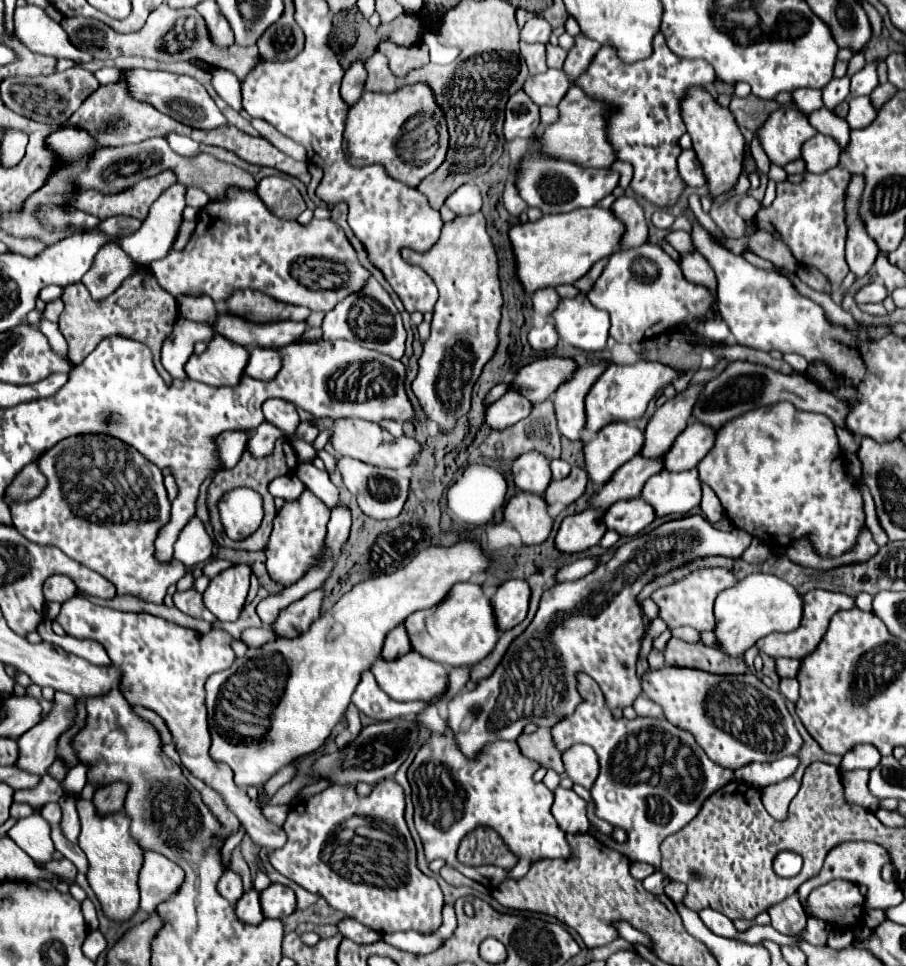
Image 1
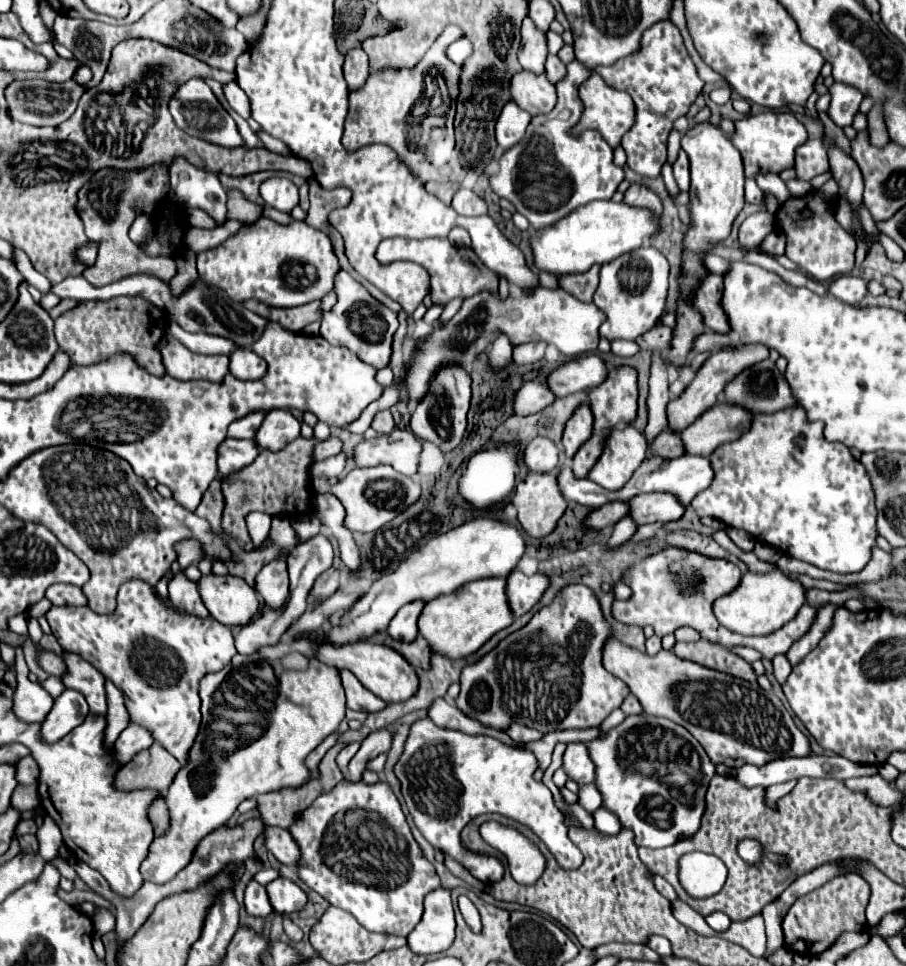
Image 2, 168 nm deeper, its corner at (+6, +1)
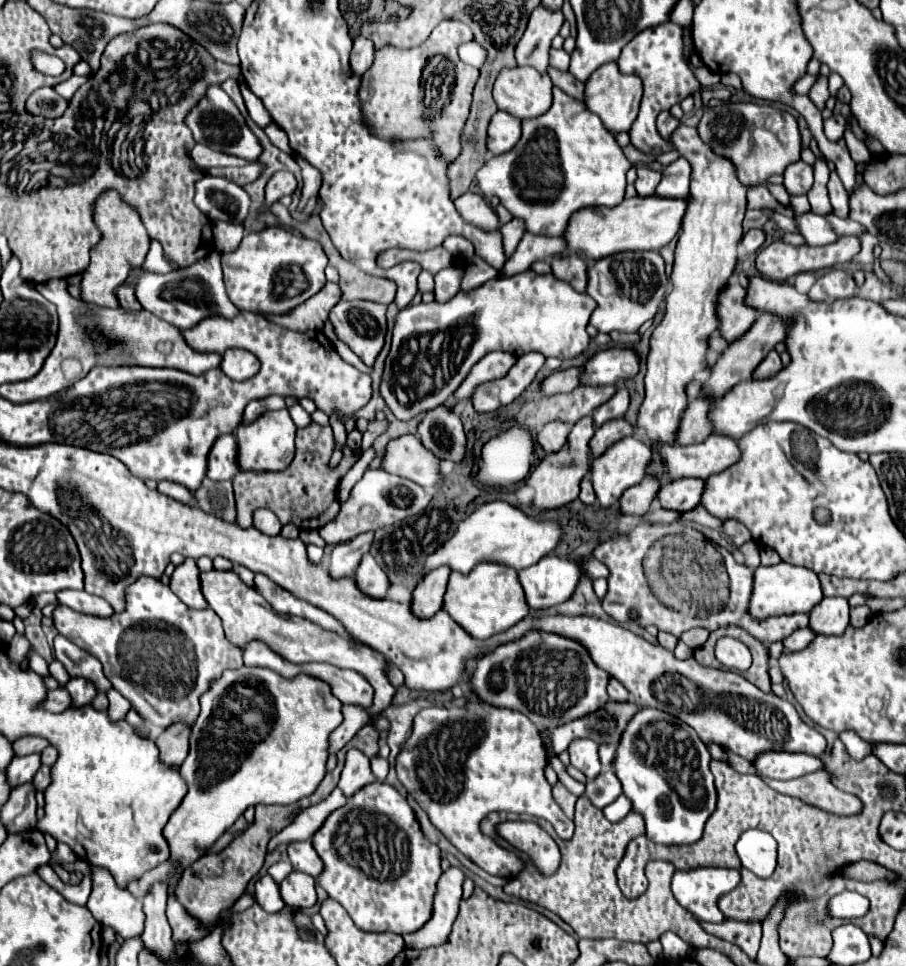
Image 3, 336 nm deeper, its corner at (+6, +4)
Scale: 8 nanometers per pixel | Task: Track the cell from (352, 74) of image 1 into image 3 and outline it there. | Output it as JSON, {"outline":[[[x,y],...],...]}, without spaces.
{"outline":[[[356,37],[354,39],[354,47],[350,53],[350,67],[356,75],[362,75],[374,61],[374,45],[370,39],[366,37]]]}

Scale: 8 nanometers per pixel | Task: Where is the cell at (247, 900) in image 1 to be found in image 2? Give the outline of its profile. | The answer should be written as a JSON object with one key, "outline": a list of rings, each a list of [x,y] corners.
{"outline":[[[252,880],[246,888],[246,896],[244,896],[244,906],[246,906],[246,912],[252,914],[252,916],[268,916],[270,912],[274,912],[270,900],[268,900],[268,892],[266,892],[266,886],[258,884],[256,880]]]}

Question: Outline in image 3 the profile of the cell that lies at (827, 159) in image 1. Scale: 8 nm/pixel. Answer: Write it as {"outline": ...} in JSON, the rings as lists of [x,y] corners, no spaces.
{"outline":[[[794,161],[786,167],[784,171],[784,187],[788,193],[800,195],[800,193],[808,193],[808,189],[814,183],[814,167],[800,161]]]}

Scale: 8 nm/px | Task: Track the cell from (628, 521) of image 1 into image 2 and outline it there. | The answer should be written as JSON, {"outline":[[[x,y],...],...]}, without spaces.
{"outline":[[[652,492],[642,494],[630,500],[630,516],[638,524],[650,524],[650,522],[670,522],[678,520],[684,514],[682,502],[668,492]]]}

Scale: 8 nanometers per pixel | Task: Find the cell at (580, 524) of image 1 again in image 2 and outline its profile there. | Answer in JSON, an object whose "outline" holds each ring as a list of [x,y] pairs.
{"outline":[[[620,500],[608,502],[608,504],[596,508],[596,510],[590,514],[588,520],[586,520],[586,524],[588,524],[590,528],[602,530],[602,528],[606,528],[606,526],[614,526],[616,522],[620,522],[624,516],[628,516],[628,512],[630,512],[630,504],[628,504],[628,502],[620,502]]]}

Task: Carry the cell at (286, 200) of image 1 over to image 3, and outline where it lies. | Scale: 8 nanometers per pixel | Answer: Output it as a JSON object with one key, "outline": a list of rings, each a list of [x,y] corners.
{"outline":[[[278,171],[272,175],[265,187],[265,208],[270,207],[274,201],[278,201],[284,195],[292,195],[296,191],[296,179],[288,171]]]}

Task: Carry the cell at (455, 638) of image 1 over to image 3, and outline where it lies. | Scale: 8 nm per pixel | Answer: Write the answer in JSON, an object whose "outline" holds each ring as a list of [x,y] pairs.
{"outline":[[[480,563],[468,575],[450,573],[442,609],[446,609],[446,613],[450,613],[450,617],[454,617],[454,621],[458,621],[458,625],[466,629],[470,637],[482,641],[510,629],[530,613],[518,581],[518,573],[496,563]]]}

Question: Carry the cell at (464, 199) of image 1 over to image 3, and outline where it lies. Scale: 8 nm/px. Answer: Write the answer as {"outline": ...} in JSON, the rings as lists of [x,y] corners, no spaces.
{"outline":[[[464,193],[454,201],[458,213],[472,225],[478,225],[480,229],[498,229],[498,217],[494,209],[488,205],[488,201],[478,193]]]}

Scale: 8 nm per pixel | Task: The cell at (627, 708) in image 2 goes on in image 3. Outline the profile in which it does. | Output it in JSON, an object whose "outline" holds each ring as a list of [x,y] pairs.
{"outline":[[[612,679],[612,681],[608,683],[608,695],[610,695],[612,701],[618,701],[618,703],[630,701],[630,693],[628,693],[626,687],[622,687],[620,681],[616,681],[616,679]]]}

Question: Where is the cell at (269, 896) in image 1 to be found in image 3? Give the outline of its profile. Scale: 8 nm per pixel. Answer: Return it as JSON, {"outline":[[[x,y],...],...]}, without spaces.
{"outline":[[[292,871],[292,873],[280,883],[282,901],[284,901],[288,907],[296,907],[296,909],[312,907],[312,905],[316,903],[314,883],[316,883],[316,881],[314,881],[310,875]]]}

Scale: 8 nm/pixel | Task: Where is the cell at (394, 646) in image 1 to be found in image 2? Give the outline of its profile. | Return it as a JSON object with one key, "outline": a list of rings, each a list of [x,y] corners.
{"outline":[[[414,600],[406,604],[402,610],[398,610],[398,614],[392,618],[388,626],[390,636],[394,636],[394,640],[410,642],[418,636],[418,616],[422,614],[424,604],[426,604],[424,600]]]}

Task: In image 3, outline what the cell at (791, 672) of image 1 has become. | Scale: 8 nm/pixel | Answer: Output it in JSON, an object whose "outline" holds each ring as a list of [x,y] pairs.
{"outline":[[[844,597],[822,599],[810,611],[810,629],[816,635],[842,635],[848,625],[848,601]]]}

